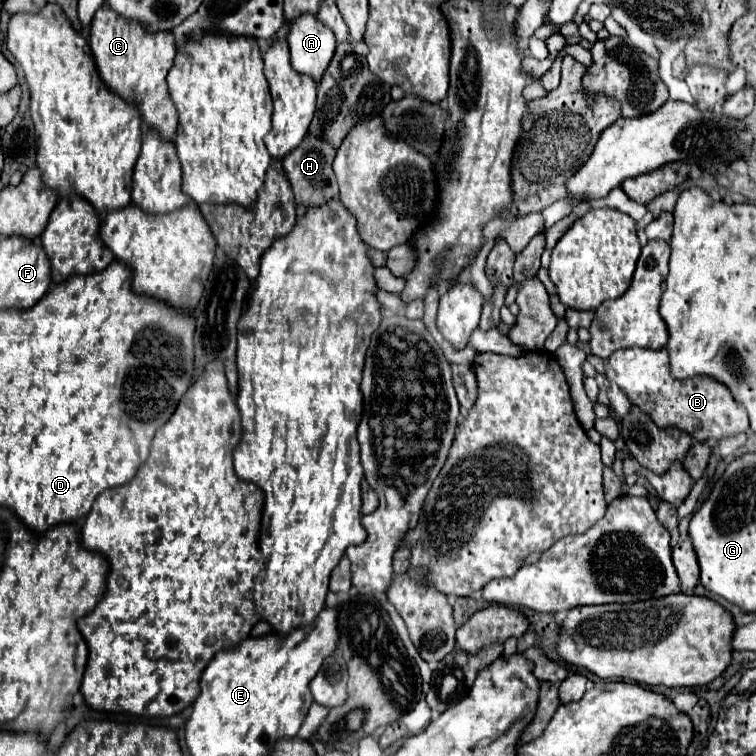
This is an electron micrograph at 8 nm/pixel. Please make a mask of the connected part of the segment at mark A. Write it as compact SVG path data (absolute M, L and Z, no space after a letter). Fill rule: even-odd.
M301 14L291 20L287 42L293 68L319 80L335 52L335 36L331 28L319 22L315 14Z

